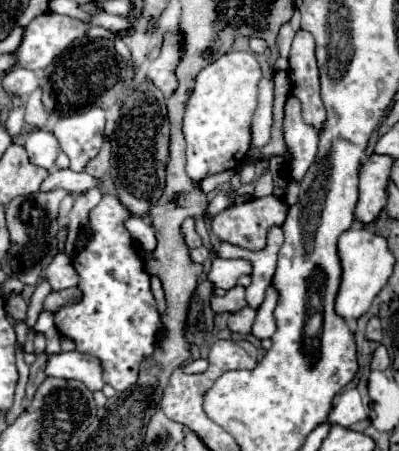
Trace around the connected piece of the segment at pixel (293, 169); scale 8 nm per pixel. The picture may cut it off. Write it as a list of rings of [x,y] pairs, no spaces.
[[[288,95],[284,105],[284,141],[290,155],[290,161],[286,161],[286,179],[300,183],[312,165],[318,149],[318,129],[314,125],[304,123],[300,113],[300,99],[294,95]]]

